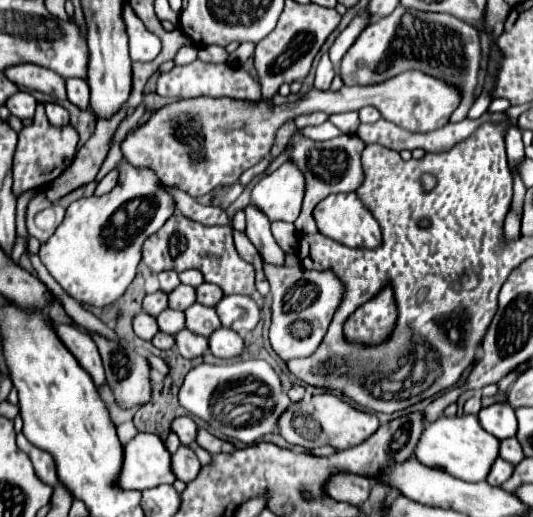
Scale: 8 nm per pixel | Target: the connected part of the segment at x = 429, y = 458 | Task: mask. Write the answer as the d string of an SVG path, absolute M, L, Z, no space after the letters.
M477 415L439 417L423 431L415 447L415 457L423 465L443 469L463 481L485 481L495 457L499 457L499 441L479 425Z

